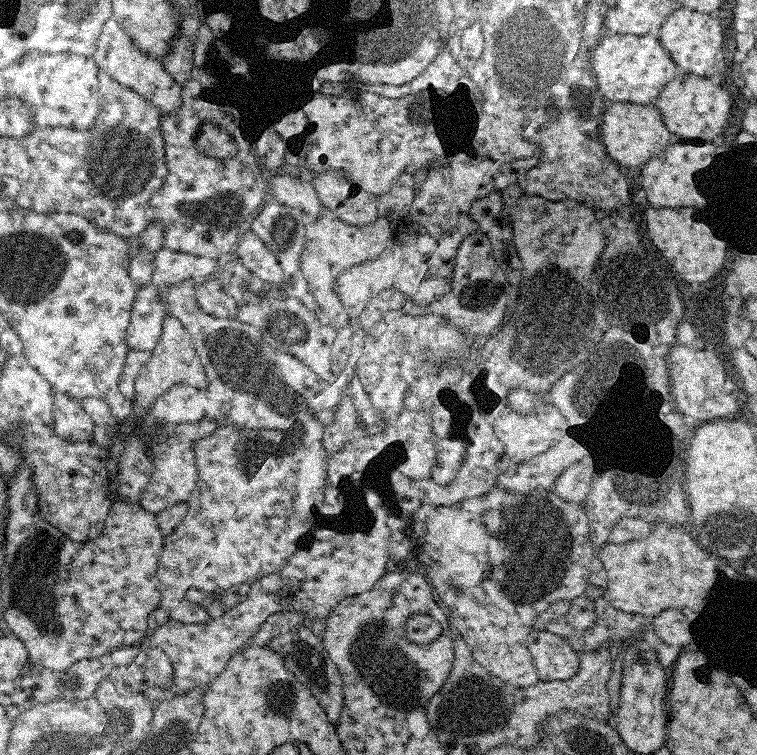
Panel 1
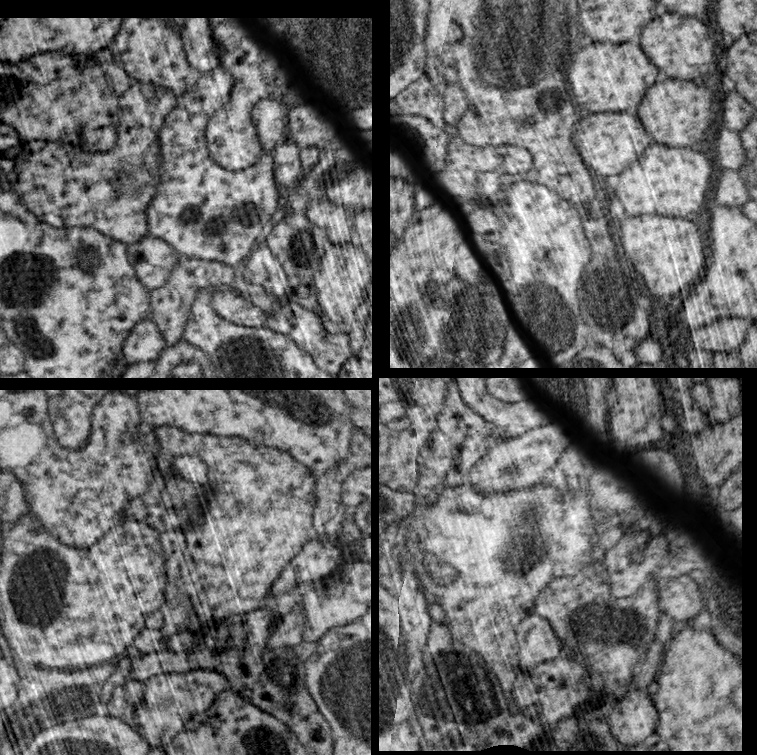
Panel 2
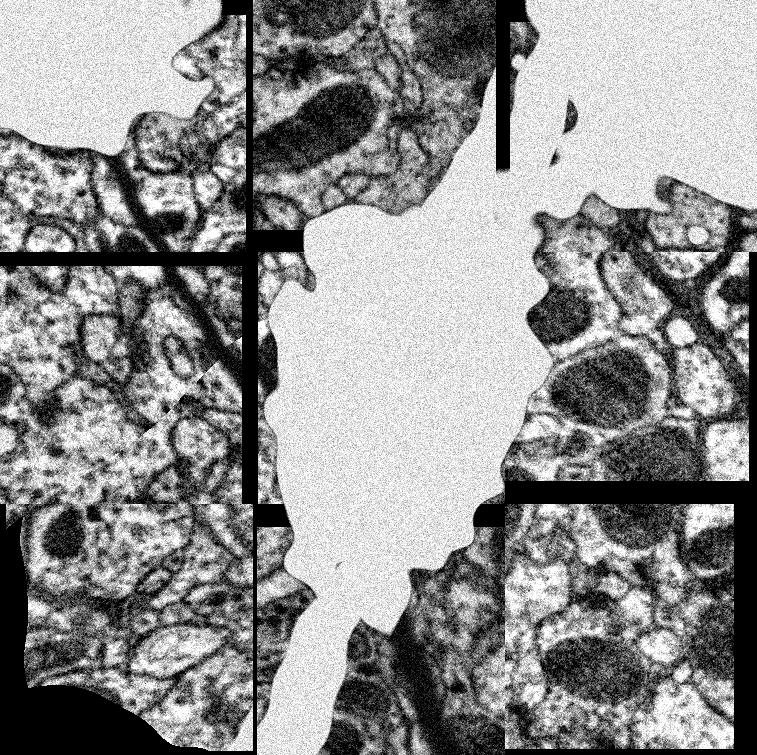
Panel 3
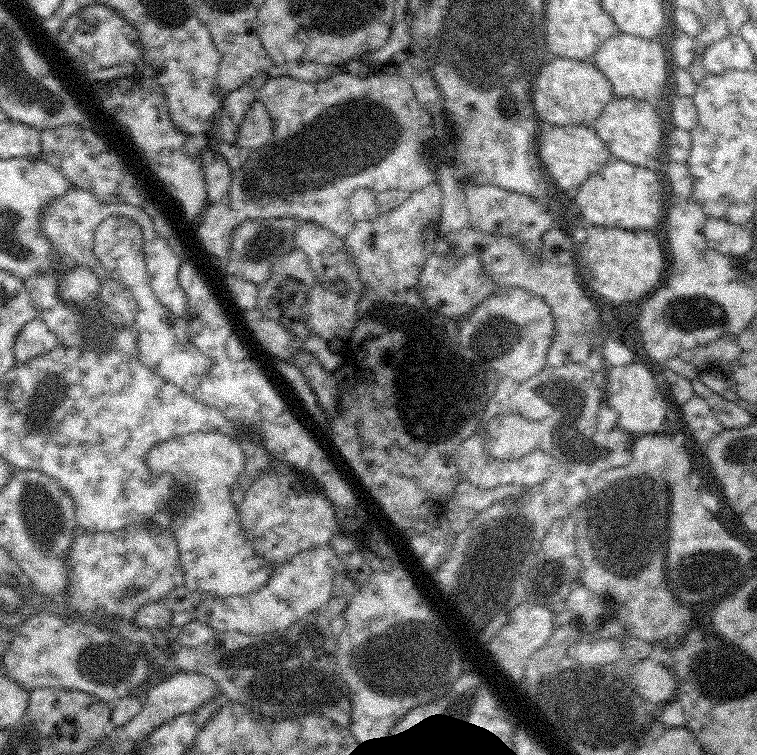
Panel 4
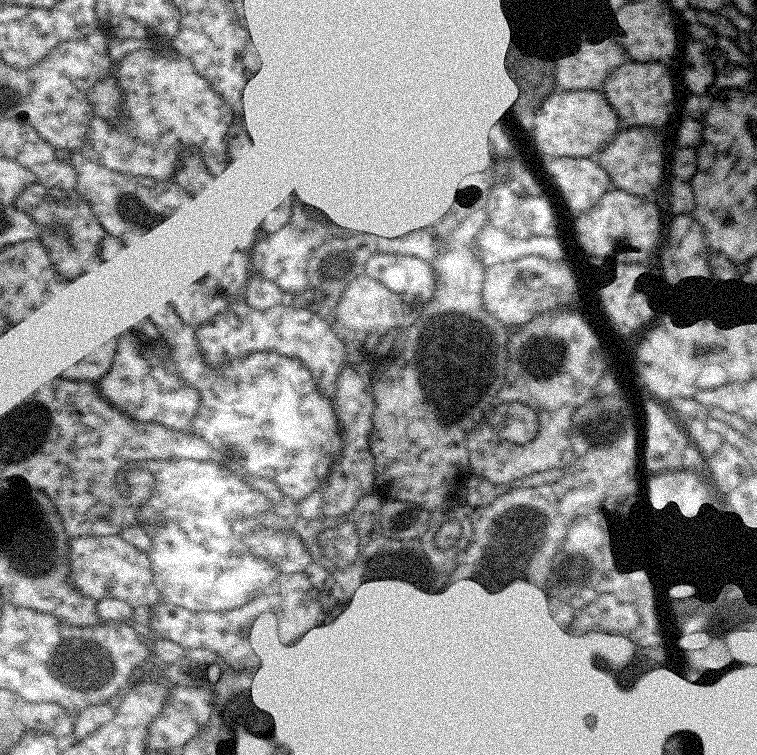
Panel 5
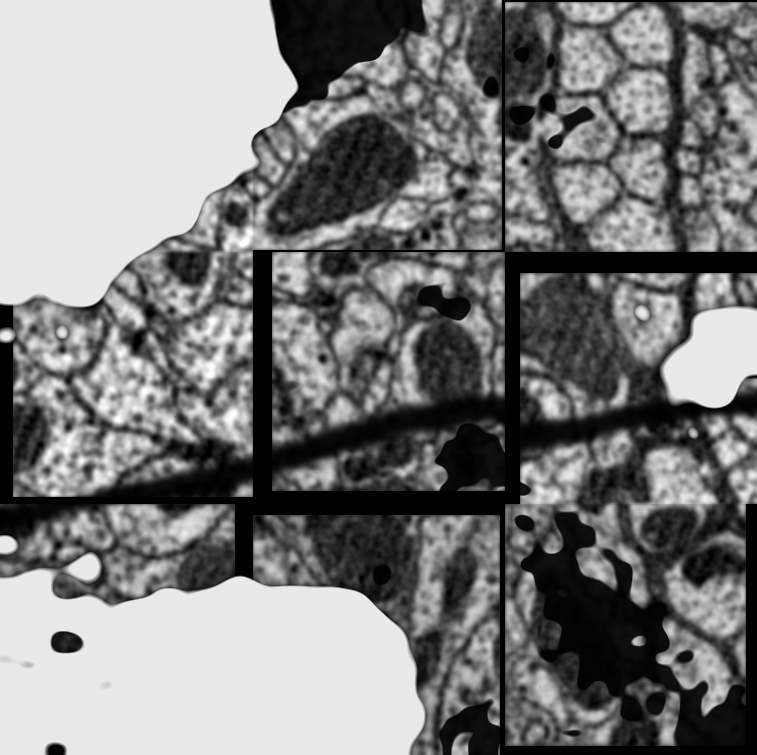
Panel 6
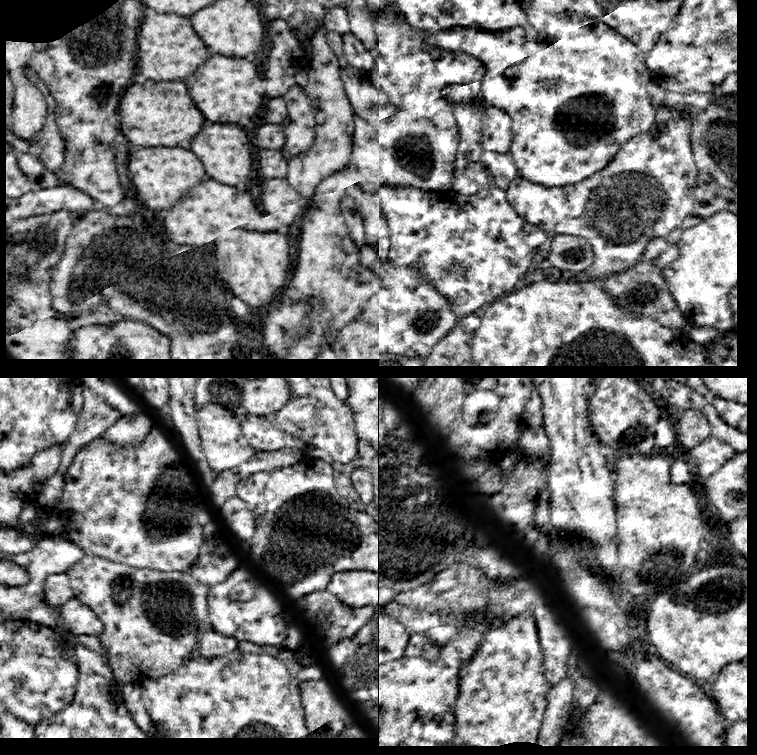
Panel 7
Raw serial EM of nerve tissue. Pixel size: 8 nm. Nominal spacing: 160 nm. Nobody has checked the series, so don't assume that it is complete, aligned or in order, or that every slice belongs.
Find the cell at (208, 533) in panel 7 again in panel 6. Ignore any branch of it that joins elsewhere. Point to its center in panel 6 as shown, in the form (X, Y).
(240, 218)

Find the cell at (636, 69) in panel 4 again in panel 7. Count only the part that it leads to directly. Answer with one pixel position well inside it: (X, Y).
(225, 88)

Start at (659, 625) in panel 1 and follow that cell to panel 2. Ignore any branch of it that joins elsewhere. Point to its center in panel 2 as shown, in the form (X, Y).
(684, 600)

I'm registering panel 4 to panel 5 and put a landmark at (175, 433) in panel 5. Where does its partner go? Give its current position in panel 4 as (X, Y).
(186, 407)

